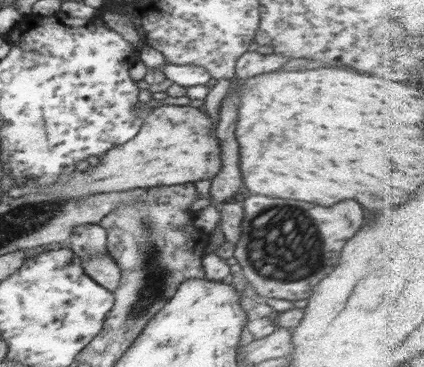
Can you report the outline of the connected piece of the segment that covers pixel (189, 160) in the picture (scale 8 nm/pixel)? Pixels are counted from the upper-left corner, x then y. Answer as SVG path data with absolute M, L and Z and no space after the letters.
M161 105L151 110L143 118L140 131L135 138L124 142L121 146L113 146L104 155L100 156L100 163L90 166L88 170L75 170L65 175L65 178L57 180L53 186L39 189L39 193L50 194L52 198L81 199L97 193L121 192L131 189L145 189L157 186L174 186L197 182L201 180L212 180L219 172L221 162L221 148L218 138L213 134L213 122L211 117L199 107L185 105Z

